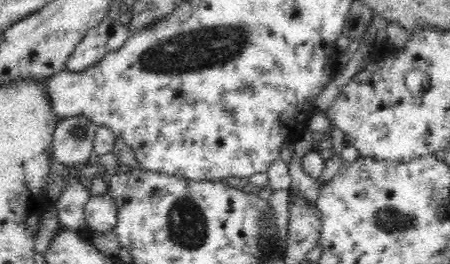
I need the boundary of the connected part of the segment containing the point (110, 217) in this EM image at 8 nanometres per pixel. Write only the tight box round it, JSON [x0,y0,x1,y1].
[84,192,118,233]

